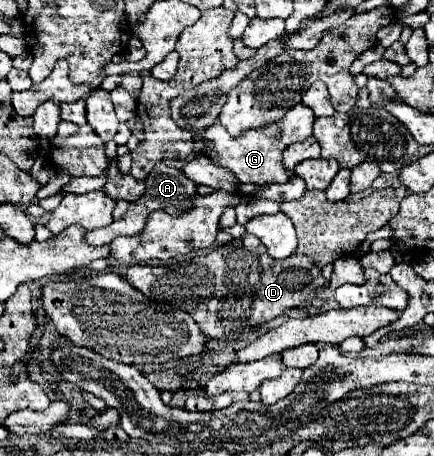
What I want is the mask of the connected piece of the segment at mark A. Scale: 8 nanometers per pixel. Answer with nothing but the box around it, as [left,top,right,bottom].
[86,162,198,246]

